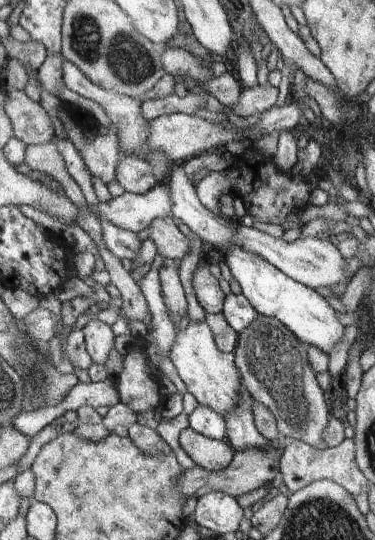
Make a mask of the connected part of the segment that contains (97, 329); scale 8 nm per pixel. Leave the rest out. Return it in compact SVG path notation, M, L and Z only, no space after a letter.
M92 318L87 321L83 328L85 335L85 348L90 357L96 363L104 364L115 345L115 336L111 327L107 324Z

